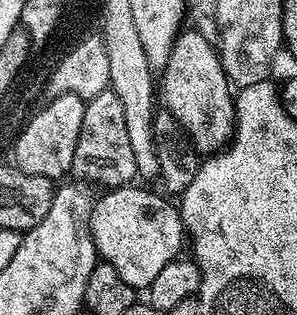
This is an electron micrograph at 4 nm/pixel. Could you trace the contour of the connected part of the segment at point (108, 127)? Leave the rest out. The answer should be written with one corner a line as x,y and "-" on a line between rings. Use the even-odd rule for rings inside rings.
107,88
86,101
84,119
80,123
80,133
75,141
70,173
79,182
89,183
94,187
103,185
101,188
109,191
131,184
135,180
134,171
137,169
138,165
133,161
132,147
129,146
120,99
111,88

